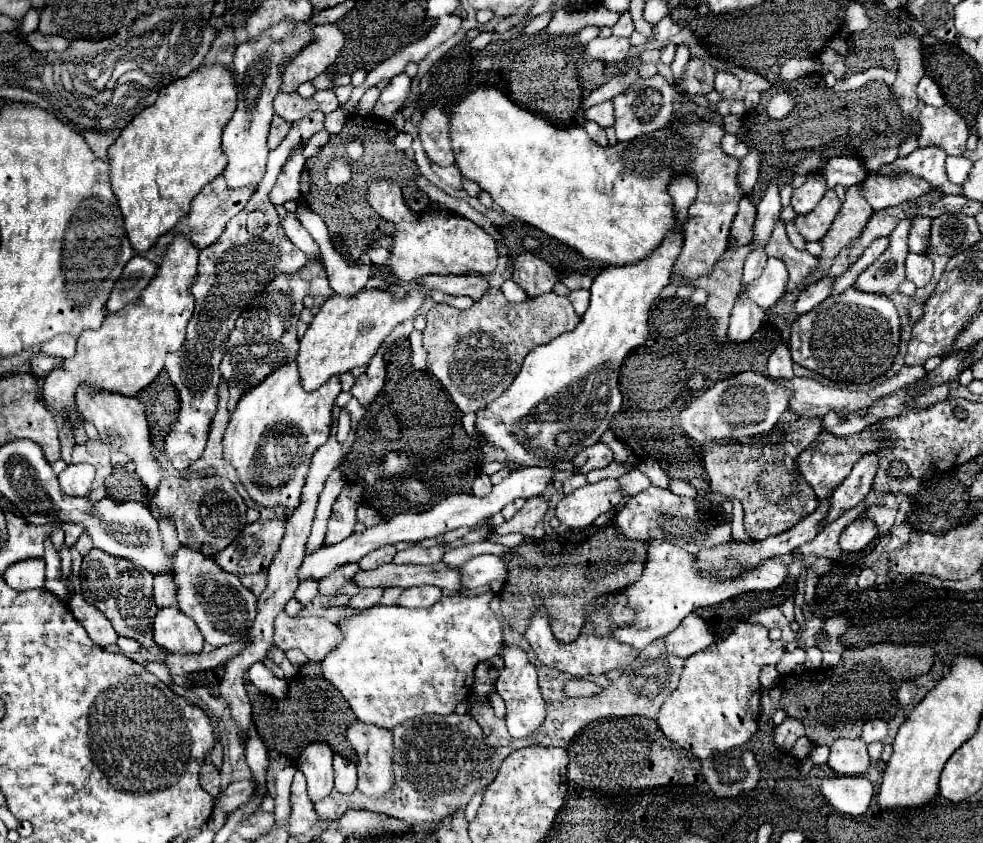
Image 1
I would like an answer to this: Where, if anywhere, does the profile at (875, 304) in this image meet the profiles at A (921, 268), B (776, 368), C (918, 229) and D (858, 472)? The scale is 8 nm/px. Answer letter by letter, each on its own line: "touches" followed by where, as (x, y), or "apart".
A: apart
B: touches (790, 352)
C: apart
D: apart

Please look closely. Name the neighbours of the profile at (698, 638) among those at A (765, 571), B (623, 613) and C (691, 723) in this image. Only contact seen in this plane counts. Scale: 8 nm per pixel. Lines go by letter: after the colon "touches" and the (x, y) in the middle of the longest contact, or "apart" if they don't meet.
A: touches (680, 623)
B: apart
C: touches (702, 649)

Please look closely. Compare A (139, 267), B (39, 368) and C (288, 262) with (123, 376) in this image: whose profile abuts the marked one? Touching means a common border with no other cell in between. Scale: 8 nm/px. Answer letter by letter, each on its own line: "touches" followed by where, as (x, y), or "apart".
A: touches (140, 295)
B: touches (55, 368)
C: touches (192, 315)

